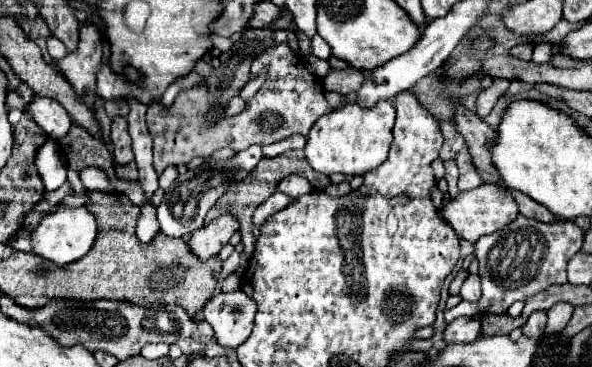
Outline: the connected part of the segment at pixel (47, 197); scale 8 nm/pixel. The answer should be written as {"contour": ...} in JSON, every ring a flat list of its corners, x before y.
{"contour":[[65,182,59,189,46,192,43,199,33,207,31,211,47,212,53,208,63,198,71,194,71,187,68,182]]}

